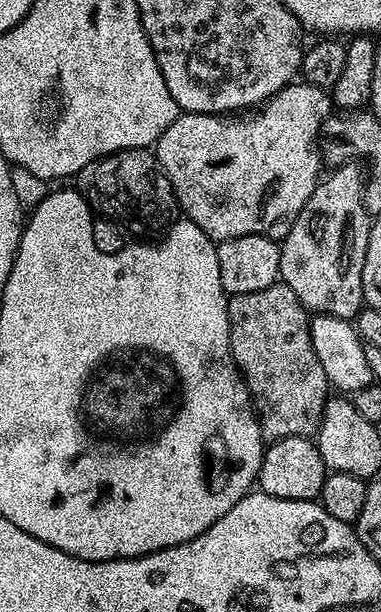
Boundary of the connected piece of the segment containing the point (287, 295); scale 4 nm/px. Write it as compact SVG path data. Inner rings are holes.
M281 280L260 291L232 294L227 299L227 315L231 329L231 355L235 366L247 383L259 419L259 427L268 443L282 438L311 438L318 435L323 422L323 409L329 397L329 383L317 352L313 352L311 318L301 300Z

